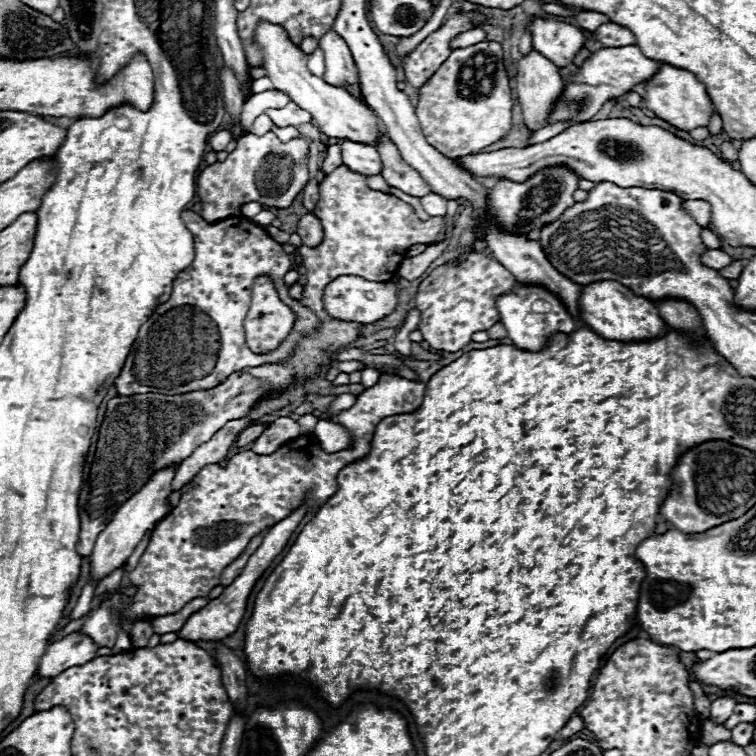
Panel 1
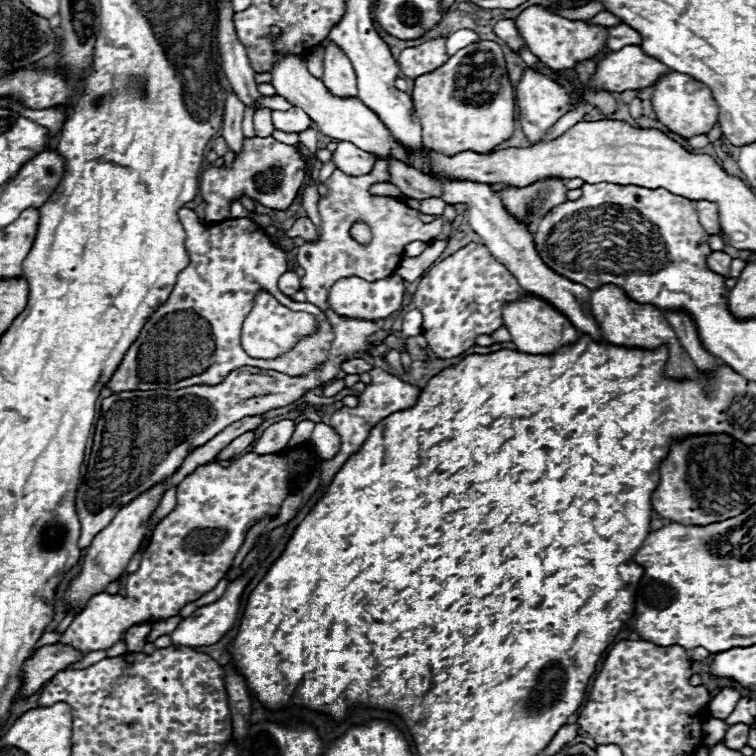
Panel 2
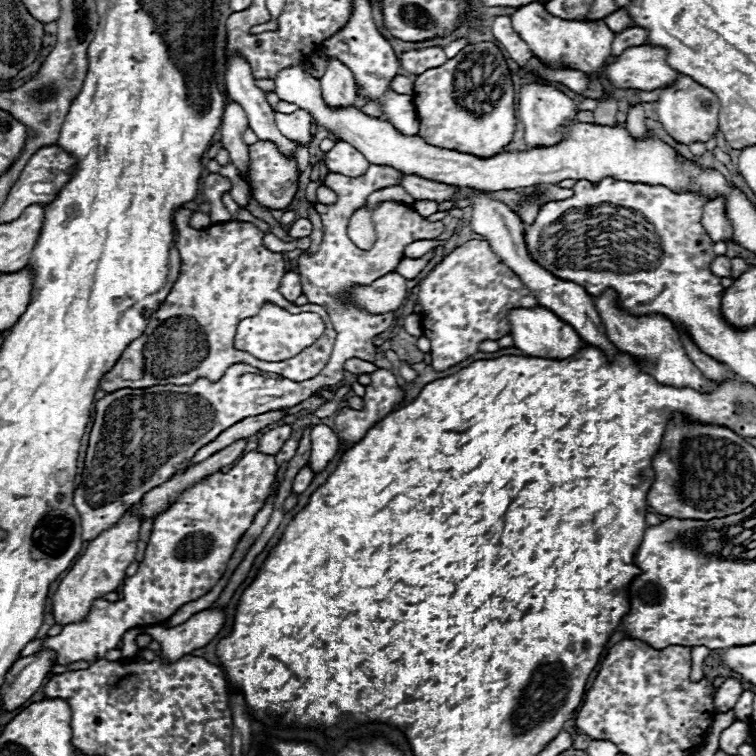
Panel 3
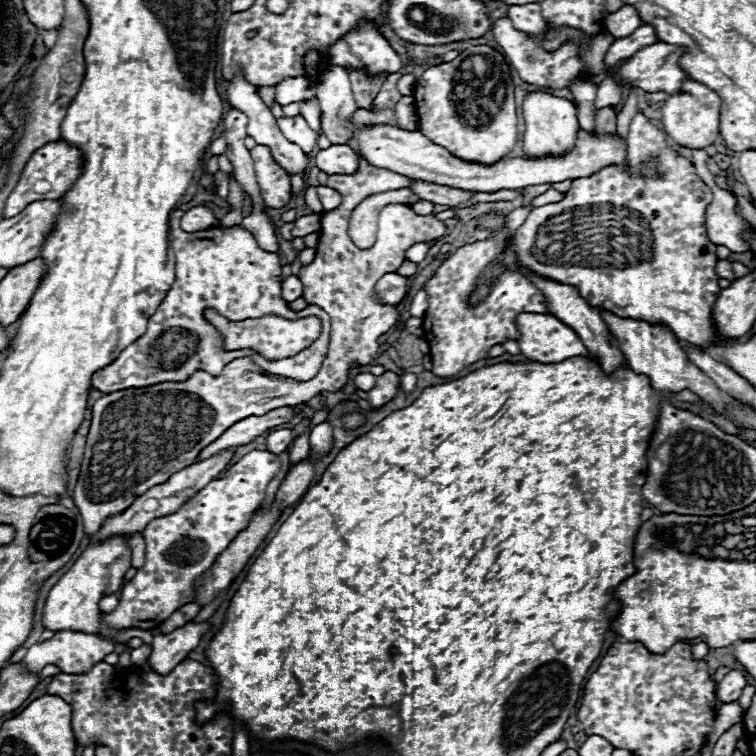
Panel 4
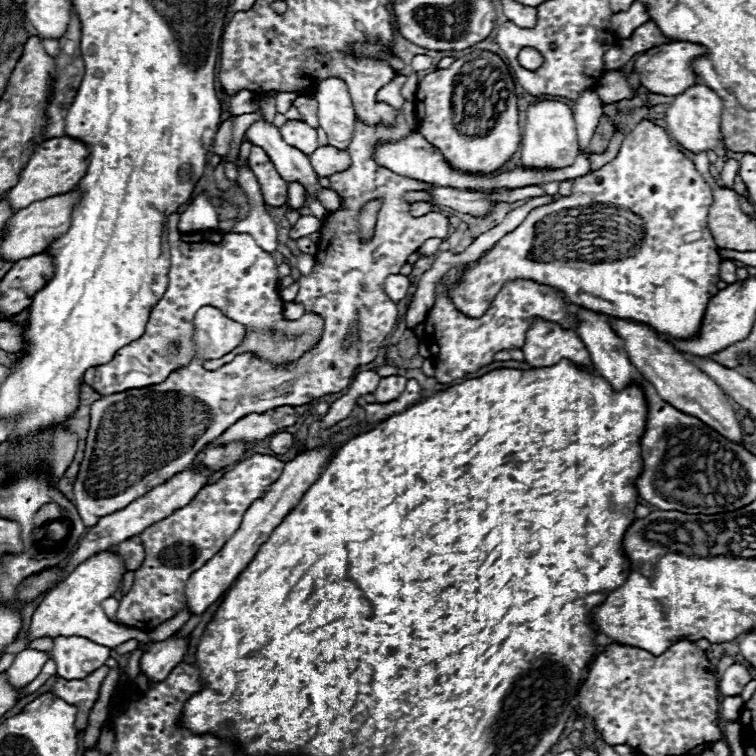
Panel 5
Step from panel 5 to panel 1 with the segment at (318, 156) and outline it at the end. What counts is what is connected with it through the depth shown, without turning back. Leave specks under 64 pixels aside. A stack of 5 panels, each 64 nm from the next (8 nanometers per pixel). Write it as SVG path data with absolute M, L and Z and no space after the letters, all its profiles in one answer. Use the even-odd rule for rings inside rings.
M346 140L342 144L342 162L352 172L358 172L358 174L374 176L374 174L382 172L382 160L380 160L380 154L378 154L376 146Z

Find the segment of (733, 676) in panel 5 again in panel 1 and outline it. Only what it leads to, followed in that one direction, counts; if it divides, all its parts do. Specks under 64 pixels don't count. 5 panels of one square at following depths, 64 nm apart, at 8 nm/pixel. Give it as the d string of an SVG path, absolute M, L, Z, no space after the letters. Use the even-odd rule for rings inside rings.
M728 696L714 700L712 706L710 706L710 720L716 722L716 724L724 724L730 718L734 706L736 706L736 702L732 698L728 698Z

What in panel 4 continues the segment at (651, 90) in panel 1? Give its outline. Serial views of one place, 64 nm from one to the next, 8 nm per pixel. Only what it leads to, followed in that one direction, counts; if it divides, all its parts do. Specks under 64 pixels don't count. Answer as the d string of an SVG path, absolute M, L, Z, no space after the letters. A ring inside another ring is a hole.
M686 78L682 82L682 88L680 92L676 94L670 94L662 108L660 108L660 114L662 114L662 126L664 126L664 132L680 146L686 146L686 148L706 148L708 144L714 144L716 138L718 138L718 118L720 118L720 98L716 92L712 92L710 88L706 88L704 84L692 80L692 78Z

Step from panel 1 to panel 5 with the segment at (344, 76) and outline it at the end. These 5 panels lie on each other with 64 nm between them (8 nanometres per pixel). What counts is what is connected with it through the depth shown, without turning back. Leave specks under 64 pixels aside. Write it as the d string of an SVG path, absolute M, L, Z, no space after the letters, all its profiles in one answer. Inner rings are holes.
M330 76L318 84L318 122L328 136L328 144L348 148L354 134L354 106L344 80Z

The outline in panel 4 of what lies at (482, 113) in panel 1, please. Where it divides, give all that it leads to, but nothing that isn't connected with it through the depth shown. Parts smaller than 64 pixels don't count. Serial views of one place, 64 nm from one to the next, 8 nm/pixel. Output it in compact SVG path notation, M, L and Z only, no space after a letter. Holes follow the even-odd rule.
M470 46L462 50L452 62L428 68L416 78L414 86L414 104L420 118L420 132L434 144L444 146L448 152L462 160L494 164L508 156L518 138L516 128L516 102L514 102L514 84L510 76L510 66L504 56L492 46Z

